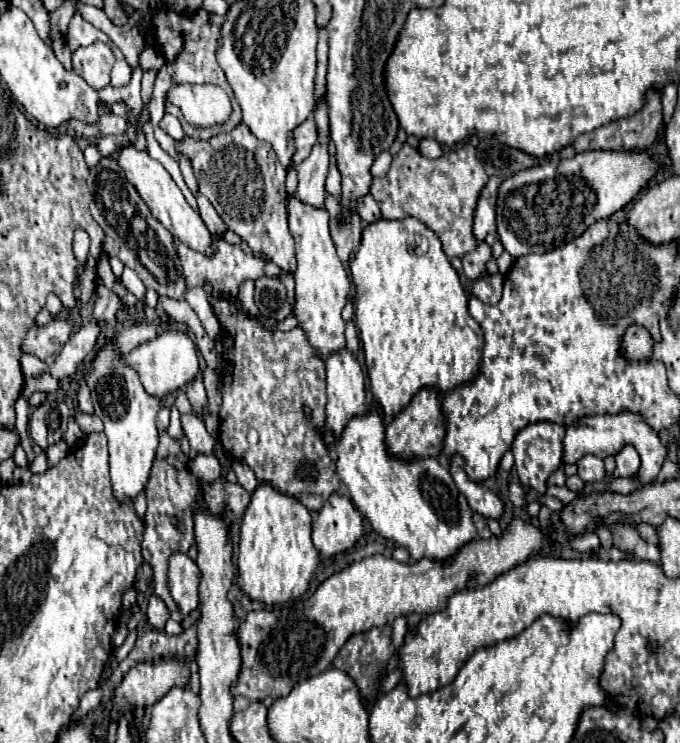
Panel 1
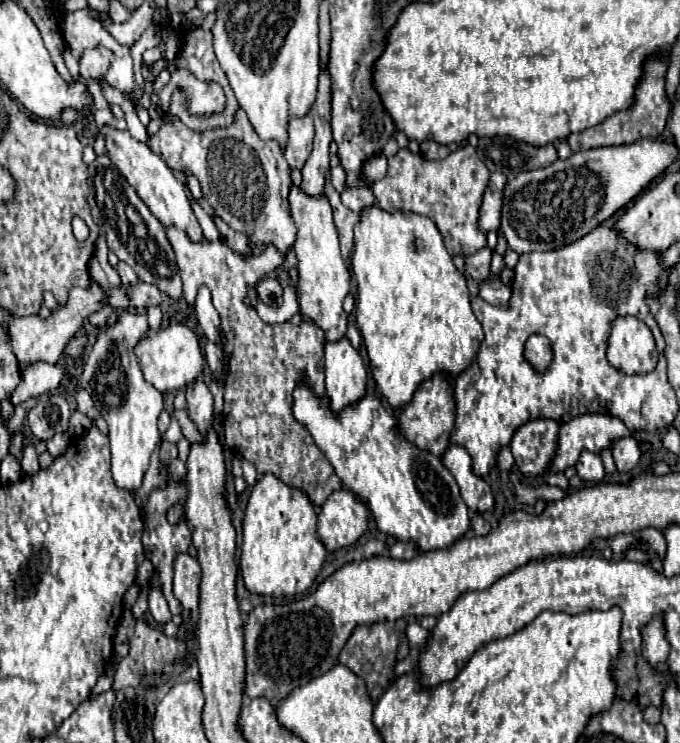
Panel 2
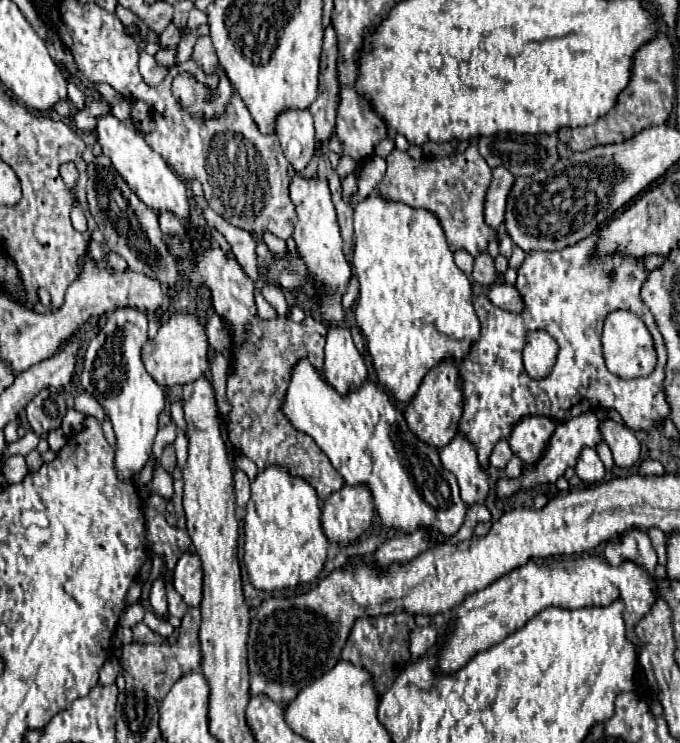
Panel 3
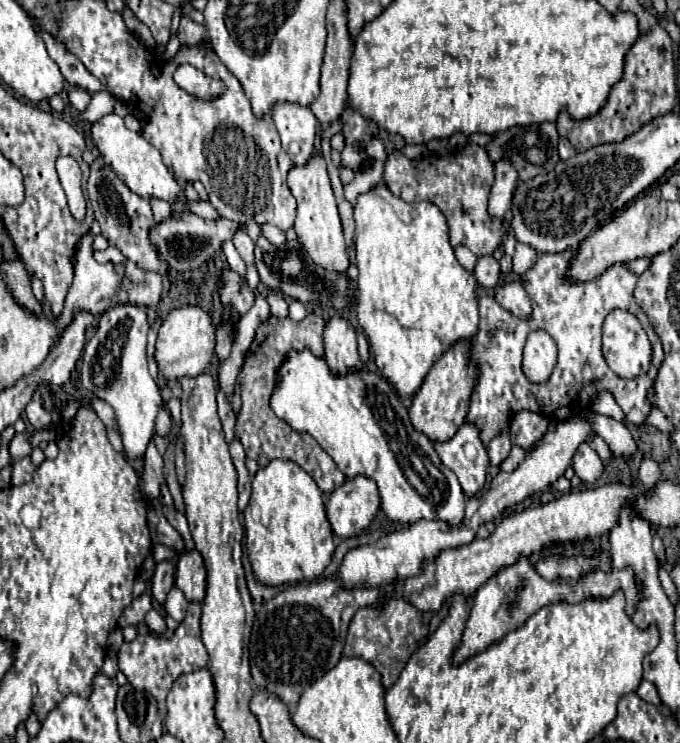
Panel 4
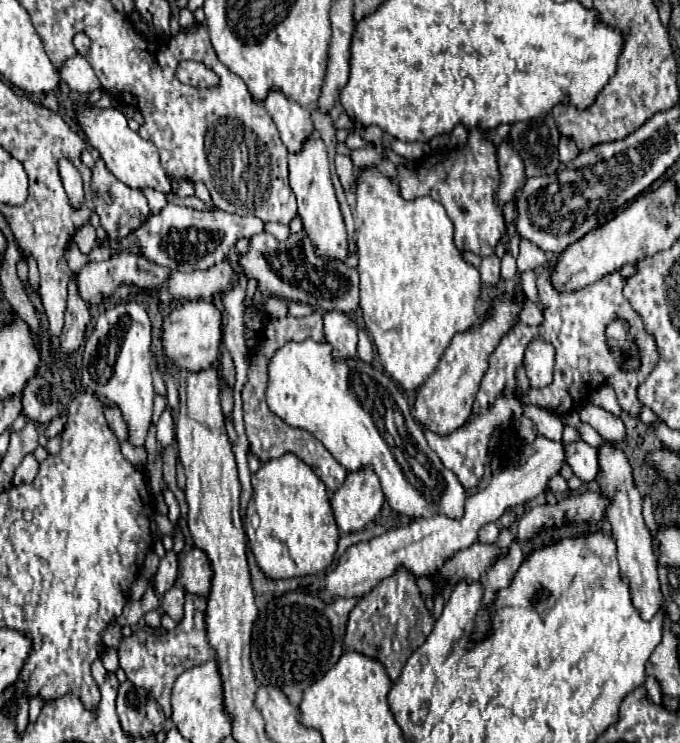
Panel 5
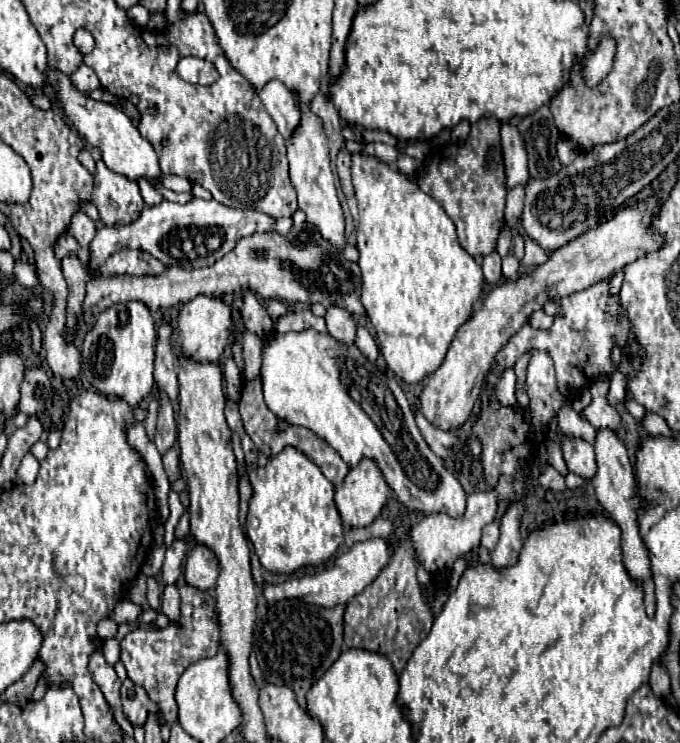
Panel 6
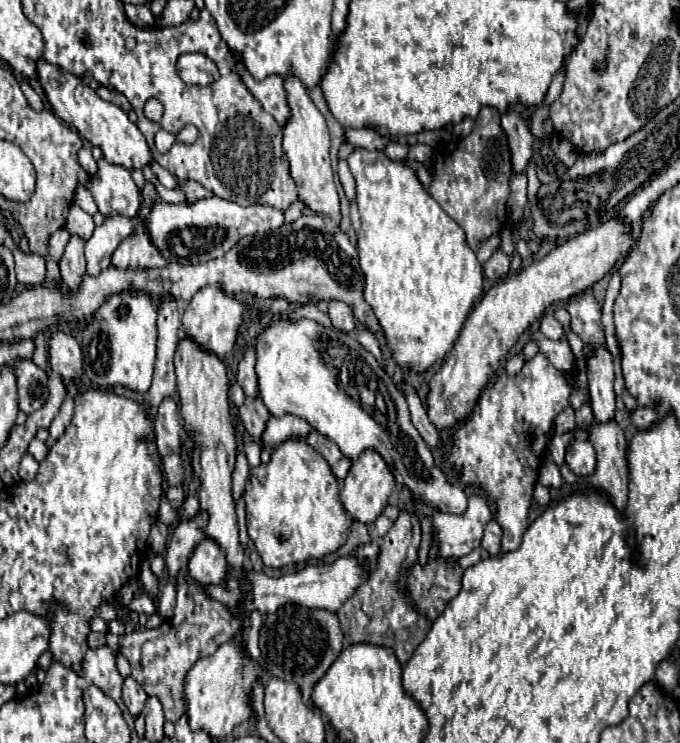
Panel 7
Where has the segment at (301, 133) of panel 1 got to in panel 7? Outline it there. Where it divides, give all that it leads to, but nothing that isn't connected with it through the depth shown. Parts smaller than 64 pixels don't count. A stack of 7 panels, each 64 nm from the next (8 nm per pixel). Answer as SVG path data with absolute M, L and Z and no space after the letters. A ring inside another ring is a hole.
M236 62L236 66L238 66L238 72L240 72L242 80L246 82L248 90L252 92L252 96L256 96L256 100L262 104L262 108L274 116L274 120L280 124L280 128L284 128L292 116L288 100L286 100L284 80L280 76L268 76L266 80L256 82L256 80L252 80L252 76L248 76L248 72L244 70L244 66L240 62Z

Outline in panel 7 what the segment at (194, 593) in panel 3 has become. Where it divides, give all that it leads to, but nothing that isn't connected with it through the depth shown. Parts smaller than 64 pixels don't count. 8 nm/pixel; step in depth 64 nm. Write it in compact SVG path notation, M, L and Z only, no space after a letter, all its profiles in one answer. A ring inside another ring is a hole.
M204 538L192 552L192 558L188 562L190 578L196 580L198 584L212 586L220 584L224 574L226 574L226 560L224 552L220 552L218 544Z

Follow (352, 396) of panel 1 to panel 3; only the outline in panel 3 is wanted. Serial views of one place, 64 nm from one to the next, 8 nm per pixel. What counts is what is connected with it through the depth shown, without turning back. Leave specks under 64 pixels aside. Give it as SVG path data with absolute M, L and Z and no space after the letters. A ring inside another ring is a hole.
M330 328L326 336L326 382L342 396L360 388L366 380L366 364L356 350L348 328Z

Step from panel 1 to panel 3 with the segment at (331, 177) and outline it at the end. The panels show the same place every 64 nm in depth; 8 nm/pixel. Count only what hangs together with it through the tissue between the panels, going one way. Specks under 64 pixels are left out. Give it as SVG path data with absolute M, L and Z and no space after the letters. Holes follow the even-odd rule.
M342 156L340 158L340 164L336 166L336 174L340 176L340 180L344 180L348 174L352 174L356 170L356 162L354 160L348 160L348 156Z

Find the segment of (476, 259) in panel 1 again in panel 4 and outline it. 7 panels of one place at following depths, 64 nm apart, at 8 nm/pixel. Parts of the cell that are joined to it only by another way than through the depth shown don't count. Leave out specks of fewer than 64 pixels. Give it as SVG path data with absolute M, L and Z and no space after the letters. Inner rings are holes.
M482 256L482 258L478 258L474 276L476 276L476 282L482 284L484 288L494 288L500 278L500 266L492 256Z

